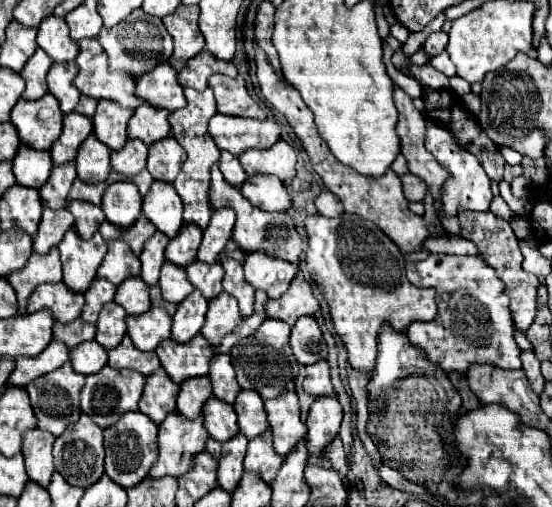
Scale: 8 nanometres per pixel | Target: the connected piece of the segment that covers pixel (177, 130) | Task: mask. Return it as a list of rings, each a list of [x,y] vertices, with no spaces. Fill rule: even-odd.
[[[185,88],[185,98],[187,98],[187,106],[169,114],[171,134],[187,152],[187,160],[183,162],[181,172],[177,174],[173,186],[175,186],[177,194],[183,200],[183,220],[185,222],[195,222],[199,228],[207,228],[209,218],[213,214],[213,210],[209,208],[209,198],[207,198],[209,168],[211,168],[213,162],[219,160],[219,148],[213,144],[213,138],[207,132],[209,118],[217,114],[215,96],[213,96],[211,88],[207,88],[203,92],[193,92],[191,88]]]

